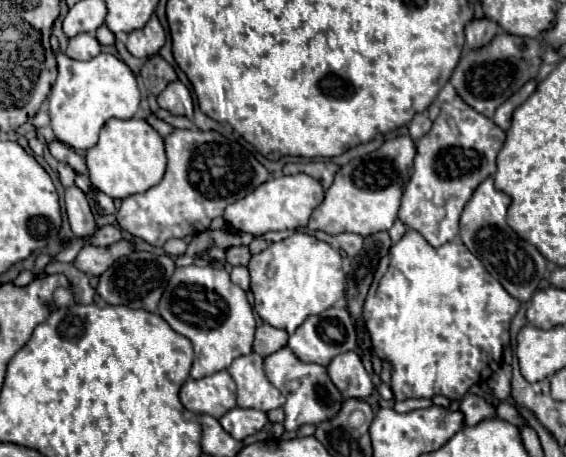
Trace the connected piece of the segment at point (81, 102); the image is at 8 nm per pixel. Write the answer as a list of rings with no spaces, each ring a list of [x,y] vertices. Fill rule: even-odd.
[[[52,36],[54,54],[58,60],[58,78],[52,84],[52,92],[48,96],[52,130],[56,138],[68,144],[74,150],[88,150],[98,142],[98,132],[108,118],[130,120],[140,108],[140,88],[132,70],[114,54],[100,52],[98,56],[80,62],[64,56],[58,50],[58,40]]]

